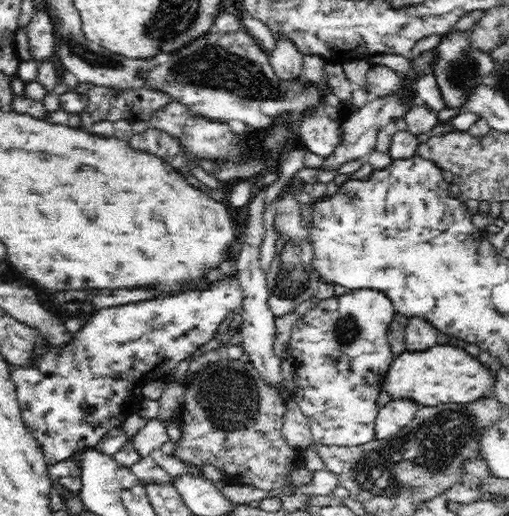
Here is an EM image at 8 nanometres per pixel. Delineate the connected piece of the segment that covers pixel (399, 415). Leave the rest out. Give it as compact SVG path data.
M411 397L392 398L378 414L375 432L378 439L384 439L397 434L416 417L424 405L414 401Z

